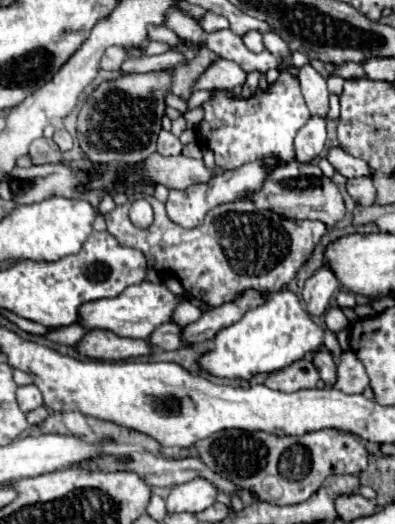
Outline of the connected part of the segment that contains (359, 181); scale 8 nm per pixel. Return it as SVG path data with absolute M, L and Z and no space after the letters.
M350 178L348 180L348 192L356 202L362 202L364 206L370 206L376 200L376 188L372 178Z

